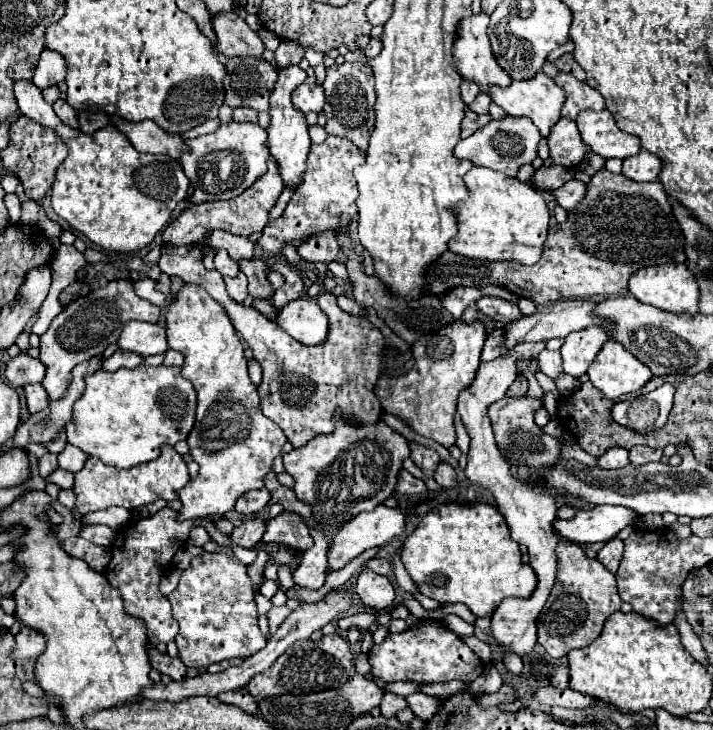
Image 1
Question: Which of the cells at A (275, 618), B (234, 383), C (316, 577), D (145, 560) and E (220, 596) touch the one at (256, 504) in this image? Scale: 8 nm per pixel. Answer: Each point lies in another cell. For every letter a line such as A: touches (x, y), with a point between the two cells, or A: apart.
A: apart
B: touches (245, 492)
C: apart
D: apart
E: apart

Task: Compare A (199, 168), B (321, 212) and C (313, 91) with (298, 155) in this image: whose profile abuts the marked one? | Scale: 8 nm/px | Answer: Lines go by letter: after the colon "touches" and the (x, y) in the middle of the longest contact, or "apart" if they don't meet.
A: touches (265, 143)
B: touches (305, 166)
C: touches (290, 99)

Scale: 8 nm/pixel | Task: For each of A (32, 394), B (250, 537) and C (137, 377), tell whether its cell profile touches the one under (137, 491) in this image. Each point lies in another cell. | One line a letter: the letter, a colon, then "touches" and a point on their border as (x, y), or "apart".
A: apart
B: apart
C: touches (131, 466)

